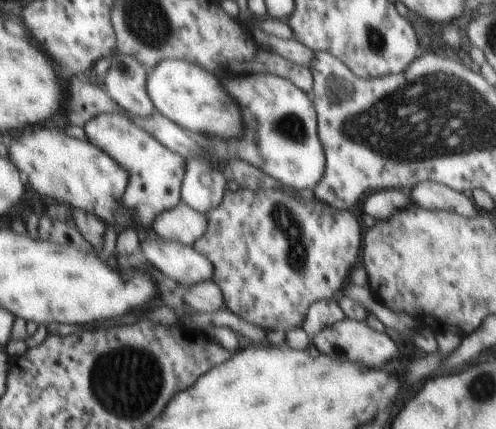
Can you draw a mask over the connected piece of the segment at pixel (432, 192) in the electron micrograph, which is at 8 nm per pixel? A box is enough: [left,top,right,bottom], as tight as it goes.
[409,181,477,218]

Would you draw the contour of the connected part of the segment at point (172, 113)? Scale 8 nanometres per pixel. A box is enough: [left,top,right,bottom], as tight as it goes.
[144,60,242,138]

